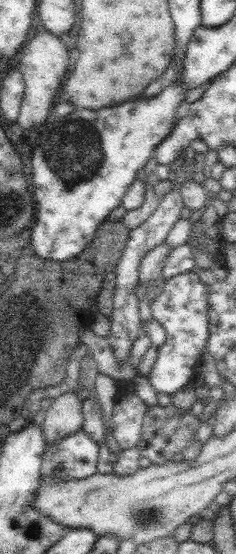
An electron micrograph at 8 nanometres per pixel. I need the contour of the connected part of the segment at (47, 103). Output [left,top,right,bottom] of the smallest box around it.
[16,28,68,130]

